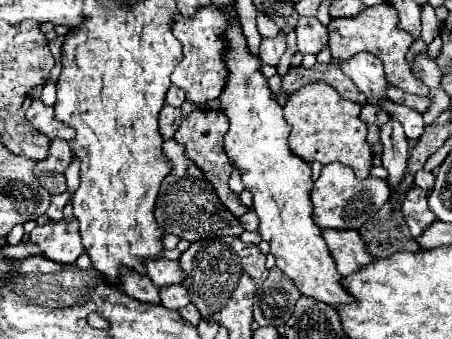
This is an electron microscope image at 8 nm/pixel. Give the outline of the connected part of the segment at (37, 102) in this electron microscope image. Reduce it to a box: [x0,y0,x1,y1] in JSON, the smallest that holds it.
[27,99,75,141]

